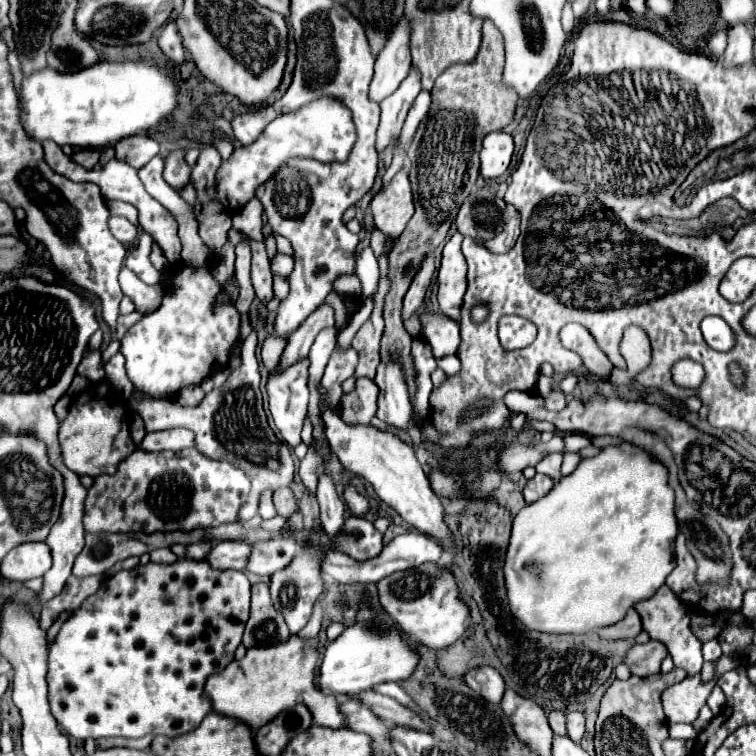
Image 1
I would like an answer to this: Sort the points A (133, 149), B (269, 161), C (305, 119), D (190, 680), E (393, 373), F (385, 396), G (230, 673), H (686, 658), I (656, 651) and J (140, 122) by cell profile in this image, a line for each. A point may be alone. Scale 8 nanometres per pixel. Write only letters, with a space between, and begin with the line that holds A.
A
B C
D
E F
G
H
I
J

